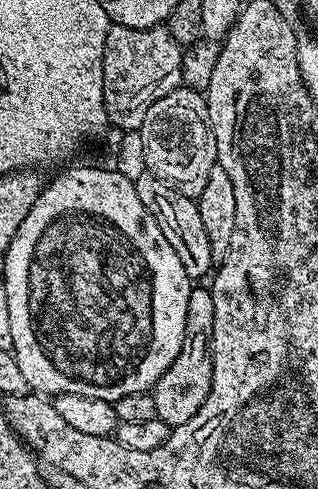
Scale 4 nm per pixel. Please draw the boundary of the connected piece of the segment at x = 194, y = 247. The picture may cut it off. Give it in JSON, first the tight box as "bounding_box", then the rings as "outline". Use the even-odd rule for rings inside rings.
{"bounding_box":[135,171,214,279],"outline":[[[147,171],[135,182],[138,199],[142,199],[146,211],[154,215],[154,219],[170,239],[170,247],[174,247],[178,259],[182,259],[182,267],[186,267],[186,275],[193,279],[204,276],[207,278],[213,272],[214,258],[210,239],[206,235],[206,226],[202,224],[202,215],[198,211],[196,201],[182,195],[173,185],[168,185],[163,179]]]}

